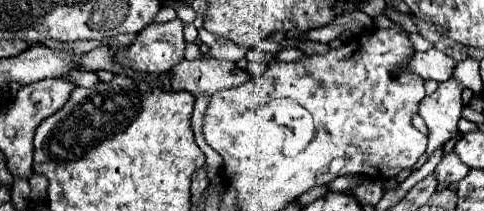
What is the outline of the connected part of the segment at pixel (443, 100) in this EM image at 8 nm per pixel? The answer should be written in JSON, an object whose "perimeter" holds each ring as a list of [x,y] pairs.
{"perimeter":[[[455,78],[441,82],[439,88],[421,100],[419,116],[429,128],[429,148],[427,154],[433,154],[441,144],[449,142],[457,134],[457,122],[461,118],[461,92],[463,84]]]}

